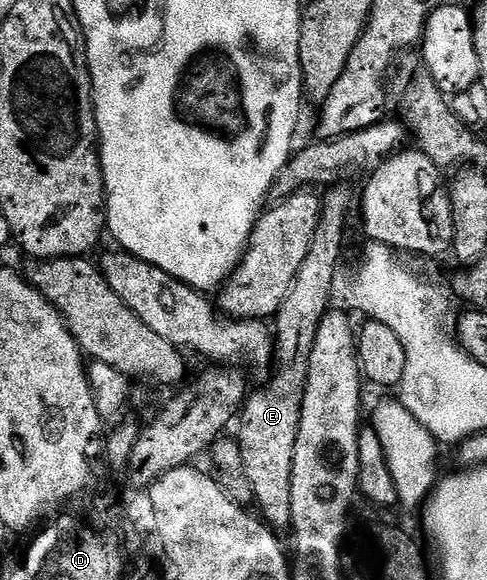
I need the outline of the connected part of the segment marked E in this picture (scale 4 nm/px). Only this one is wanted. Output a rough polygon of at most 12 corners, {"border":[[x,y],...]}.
{"border":[[346,183],[320,223],[277,317],[274,378],[247,396],[236,440],[257,512],[290,529],[306,372],[332,309]]}

